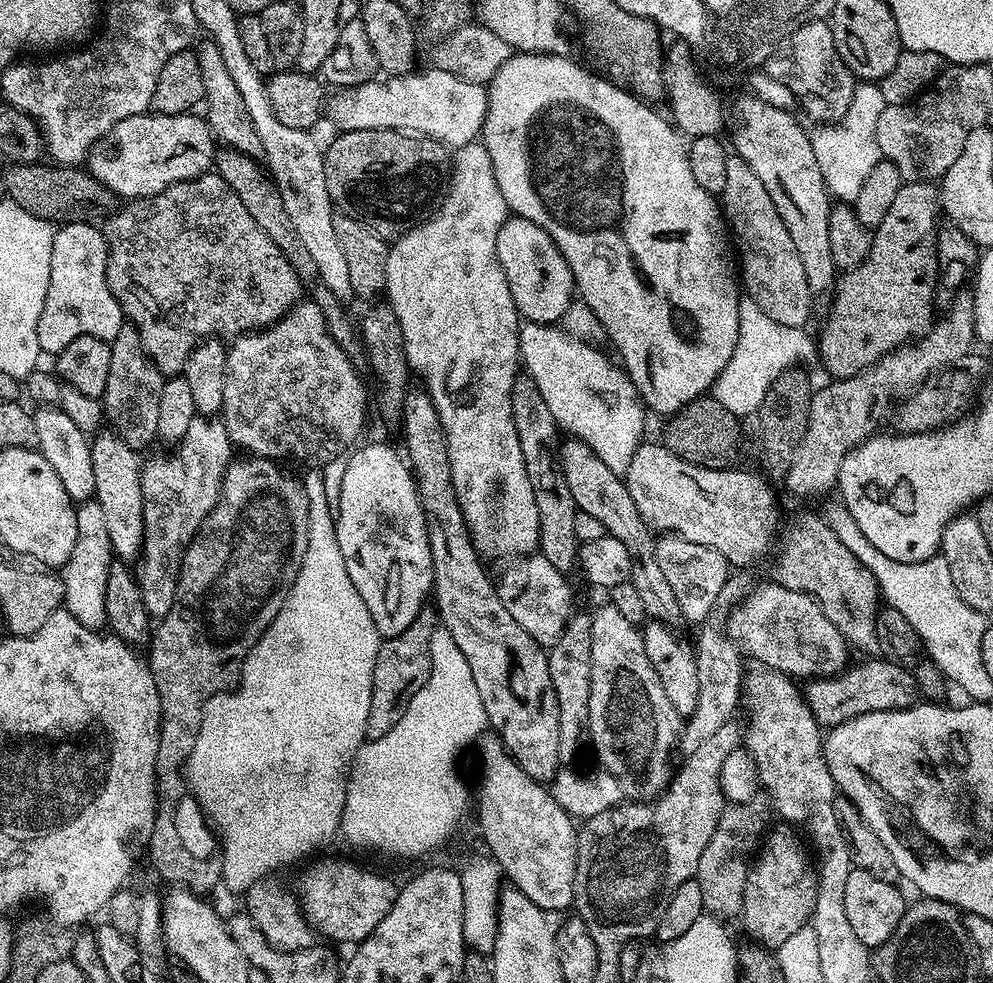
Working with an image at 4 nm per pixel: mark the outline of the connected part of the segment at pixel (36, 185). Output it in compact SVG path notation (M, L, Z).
M44 162L9 163L8 169L4 172L4 188L8 191L5 192L7 199L13 200L18 206L22 206L22 210L59 226L61 224L104 222L116 213L117 208L121 207L121 197L117 196L114 190L110 190L102 182L98 182L98 178L94 178L91 172L83 167L53 166L51 163L48 163L49 165L40 163Z

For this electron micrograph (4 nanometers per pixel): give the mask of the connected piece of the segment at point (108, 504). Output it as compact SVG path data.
M100 430L91 437L90 462L94 462L95 499L102 506L106 531L110 533L112 555L117 561L132 562L139 557L144 545L144 519L142 518L142 456L119 434Z

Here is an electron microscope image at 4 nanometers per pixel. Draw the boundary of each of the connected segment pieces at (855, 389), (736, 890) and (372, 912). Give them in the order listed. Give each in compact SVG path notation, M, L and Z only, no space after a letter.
M961 291L941 316L944 317L941 320L939 317L925 335L919 337L915 342L903 344L901 348L896 348L890 354L886 354L877 364L867 368L866 371L845 380L833 379L828 382L832 384L826 385L825 388L817 387L813 391L810 413L807 414L806 430L803 431L802 440L794 452L794 458L791 459L791 466L784 479L784 486L787 486L794 495L816 496L830 491L831 488L833 491L837 487L840 467L846 454L873 435L875 428L872 427L876 424L876 411L886 407L888 403L891 405L909 395L913 389L923 384L933 374L951 369L963 361L960 359L971 350L972 344L974 345L974 302L971 291Z
M760 794L750 802L725 807L718 818L718 826L714 826L714 834L710 834L710 842L706 842L706 850L702 850L702 858L698 858L698 870L694 877L702 890L707 915L717 918L741 915L750 861L769 831L768 819L773 819L773 816L767 799Z
M320 860L301 874L298 903L319 935L321 932L340 944L355 946L378 930L378 922L382 922L382 918L390 914L390 906L394 906L397 891L397 881L388 876L359 868L348 860Z

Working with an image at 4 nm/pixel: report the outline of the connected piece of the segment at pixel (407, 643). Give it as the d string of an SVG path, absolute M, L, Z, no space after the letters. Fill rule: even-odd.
M422 610L416 615L414 622L410 622L410 626L402 630L402 634L389 636L381 643L378 658L374 662L367 739L377 740L382 738L382 734L390 734L390 730L398 726L398 718L406 714L406 706L410 706L410 698L414 698L414 694L418 694L418 690L426 686L432 665L430 638L434 635L437 626L437 613L432 610Z

